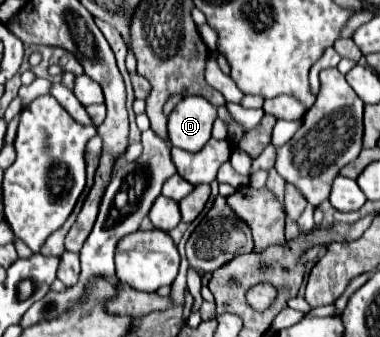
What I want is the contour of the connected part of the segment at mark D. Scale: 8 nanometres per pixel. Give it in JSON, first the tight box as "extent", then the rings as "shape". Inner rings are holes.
{"extent":[169,97,217,151],"shape":[[[185,97],[169,115],[169,141],[183,151],[201,151],[211,139],[217,109],[201,97]]]}

